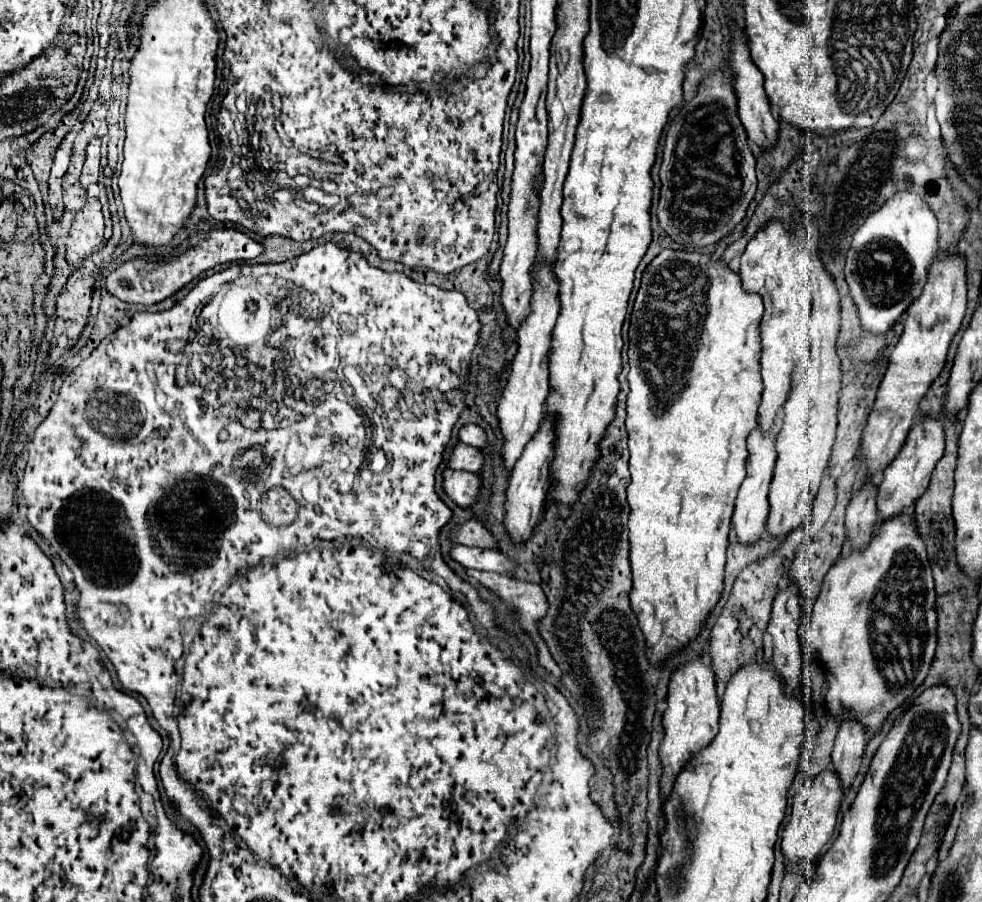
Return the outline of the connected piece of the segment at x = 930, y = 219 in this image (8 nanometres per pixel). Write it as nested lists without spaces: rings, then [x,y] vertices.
[[[912,191],[894,193],[880,211],[870,215],[852,239],[846,255],[846,281],[860,311],[860,321],[874,335],[886,333],[922,293],[926,271],[938,257],[938,221],[926,201]]]

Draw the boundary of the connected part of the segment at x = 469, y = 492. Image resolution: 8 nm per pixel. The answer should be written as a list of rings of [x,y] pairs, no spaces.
[[[444,469],[442,471],[442,489],[446,495],[460,507],[470,507],[478,499],[478,487],[480,479],[474,473],[468,471],[452,471]]]

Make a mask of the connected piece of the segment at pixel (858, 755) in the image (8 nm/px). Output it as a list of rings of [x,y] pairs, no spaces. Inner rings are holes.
[[[846,719],[846,723],[840,723],[834,751],[832,751],[832,769],[840,779],[842,793],[846,793],[852,787],[854,777],[858,775],[864,747],[866,747],[866,731],[858,727],[852,719]]]

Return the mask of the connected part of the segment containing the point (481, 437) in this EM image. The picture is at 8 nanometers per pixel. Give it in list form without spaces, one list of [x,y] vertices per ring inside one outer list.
[[[464,425],[460,427],[458,439],[470,447],[482,447],[486,443],[486,433],[478,425]]]

